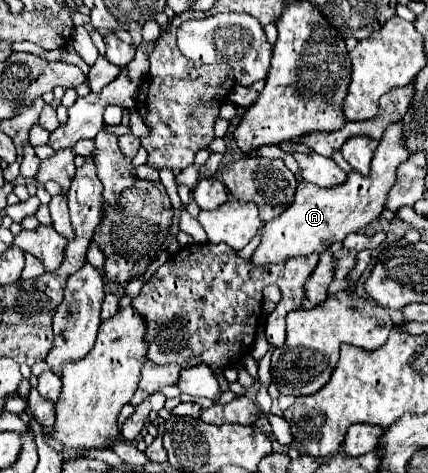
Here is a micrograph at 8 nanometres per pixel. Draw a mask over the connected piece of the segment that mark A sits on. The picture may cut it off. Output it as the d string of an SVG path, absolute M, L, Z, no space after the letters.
M394 122L384 130L384 136L374 150L374 158L370 164L370 174L362 176L356 170L348 172L348 180L342 186L320 188L308 182L300 182L296 188L296 198L278 218L264 224L262 242L256 248L252 262L256 266L282 262L290 256L308 256L322 254L334 242L342 242L346 234L358 232L366 228L372 220L376 220L386 208L386 194L396 182L396 168L410 158L410 150L404 140L404 124Z

